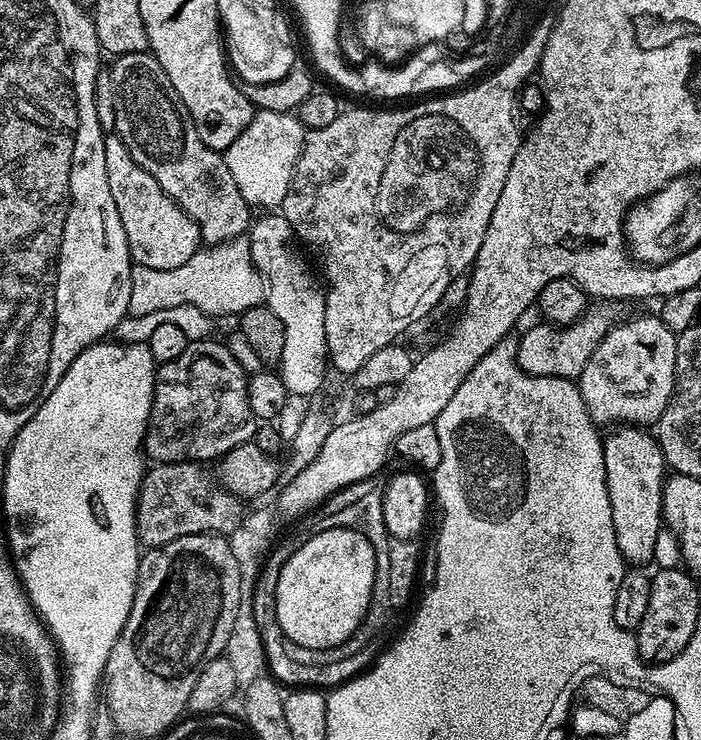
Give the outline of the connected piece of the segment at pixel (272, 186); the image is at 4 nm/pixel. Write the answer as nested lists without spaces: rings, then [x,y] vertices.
[[[257,111],[252,120],[230,142],[222,155],[230,170],[230,178],[234,178],[234,186],[238,186],[238,194],[249,206],[256,204],[260,210],[276,210],[286,198],[286,190],[292,181],[300,151],[304,149],[306,129],[304,124],[291,112]]]

